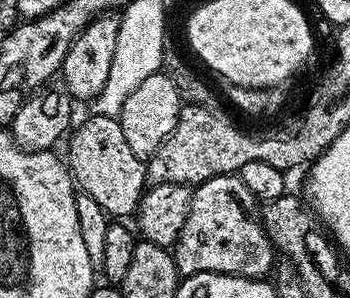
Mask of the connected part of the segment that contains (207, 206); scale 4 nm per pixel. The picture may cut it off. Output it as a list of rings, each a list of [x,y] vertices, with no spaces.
[[[238,175],[210,177],[194,186],[189,203],[189,219],[185,219],[185,227],[181,227],[181,235],[173,246],[180,278],[192,277],[198,273],[233,273],[236,277],[266,278],[276,264],[277,250],[268,239],[262,224],[256,218],[255,221],[251,218],[251,208],[256,208],[256,205],[255,198],[245,183],[241,183]]]

